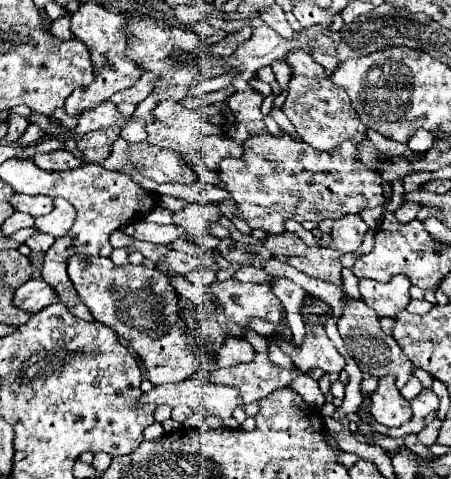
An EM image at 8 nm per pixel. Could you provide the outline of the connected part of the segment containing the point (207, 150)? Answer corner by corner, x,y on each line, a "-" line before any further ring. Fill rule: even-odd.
164,100
156,106
154,122
148,124
148,140
146,142
150,146
166,146
166,148
182,154
188,164
200,160
210,170
216,170
220,160
226,156
234,156
234,158
242,156
242,142
228,140
228,138
224,138
224,134
214,134
216,126
212,126
206,120
206,116
198,114
196,110
184,108
180,101

